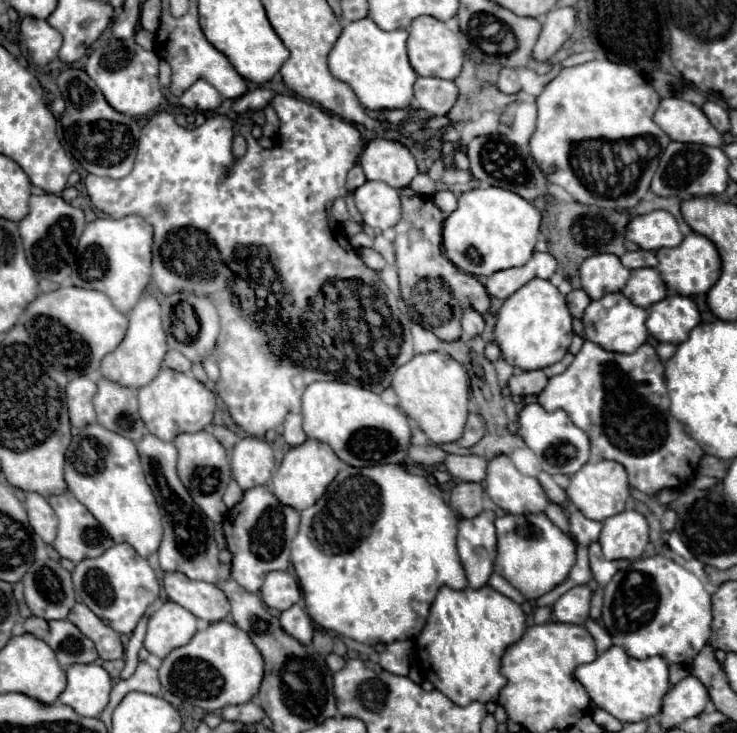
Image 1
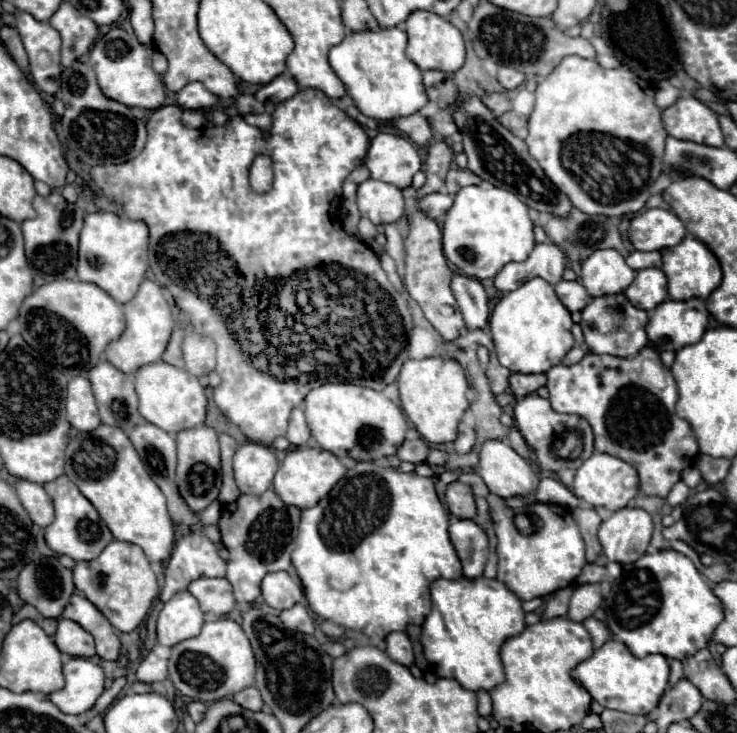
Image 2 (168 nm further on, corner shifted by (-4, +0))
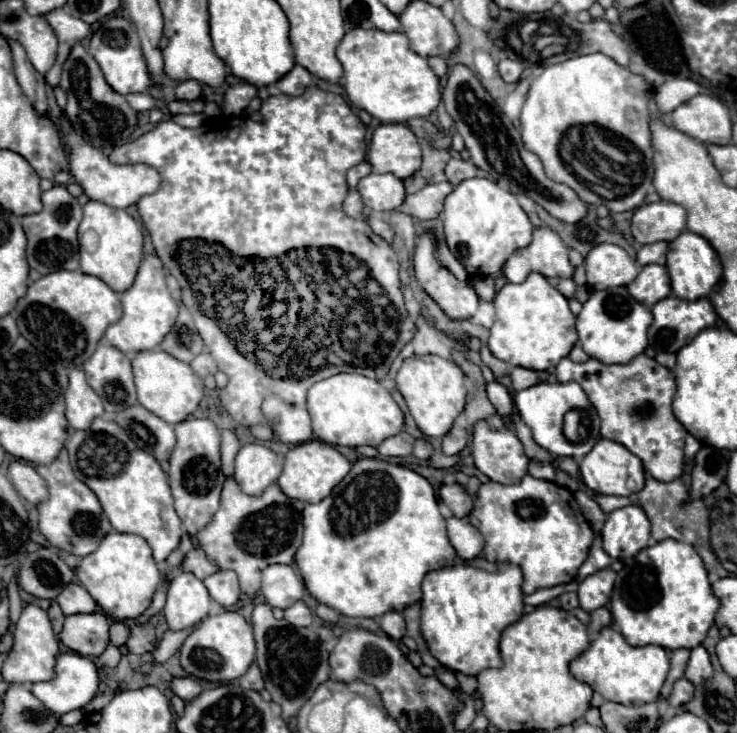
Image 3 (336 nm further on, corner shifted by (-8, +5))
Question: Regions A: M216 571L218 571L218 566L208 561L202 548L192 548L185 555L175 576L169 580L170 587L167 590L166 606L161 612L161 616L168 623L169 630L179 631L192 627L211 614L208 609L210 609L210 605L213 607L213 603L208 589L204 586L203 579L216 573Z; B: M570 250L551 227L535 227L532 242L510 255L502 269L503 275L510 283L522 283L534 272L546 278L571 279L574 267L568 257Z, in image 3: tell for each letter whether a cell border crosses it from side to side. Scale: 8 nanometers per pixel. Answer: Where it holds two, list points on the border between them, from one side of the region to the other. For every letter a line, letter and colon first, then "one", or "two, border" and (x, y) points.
A: two, border (179, 569), (187, 569), (202, 580)
B: one

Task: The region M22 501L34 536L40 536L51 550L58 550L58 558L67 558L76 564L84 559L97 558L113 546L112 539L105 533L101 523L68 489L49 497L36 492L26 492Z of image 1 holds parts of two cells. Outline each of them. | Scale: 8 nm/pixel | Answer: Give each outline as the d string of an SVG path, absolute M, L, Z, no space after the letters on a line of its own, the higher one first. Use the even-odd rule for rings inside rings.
M65 489L59 494L49 495L47 499L58 517L56 538L50 545L51 550L58 550L56 555L58 558L67 558L76 564L84 559L97 558L113 546L112 539L105 533L101 523L72 495L70 490Z
M26 492L22 496L22 501L34 536L40 536L46 542L46 546L50 547L56 538L58 517L47 497L36 492Z

